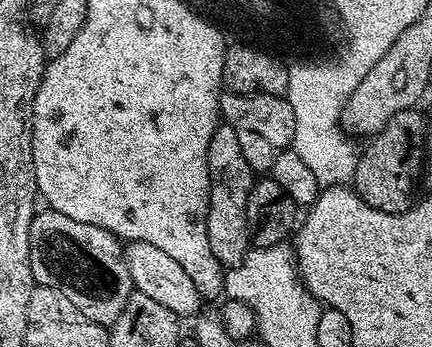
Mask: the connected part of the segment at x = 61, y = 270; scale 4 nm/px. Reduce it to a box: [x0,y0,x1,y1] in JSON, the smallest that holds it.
[30,231,133,327]

